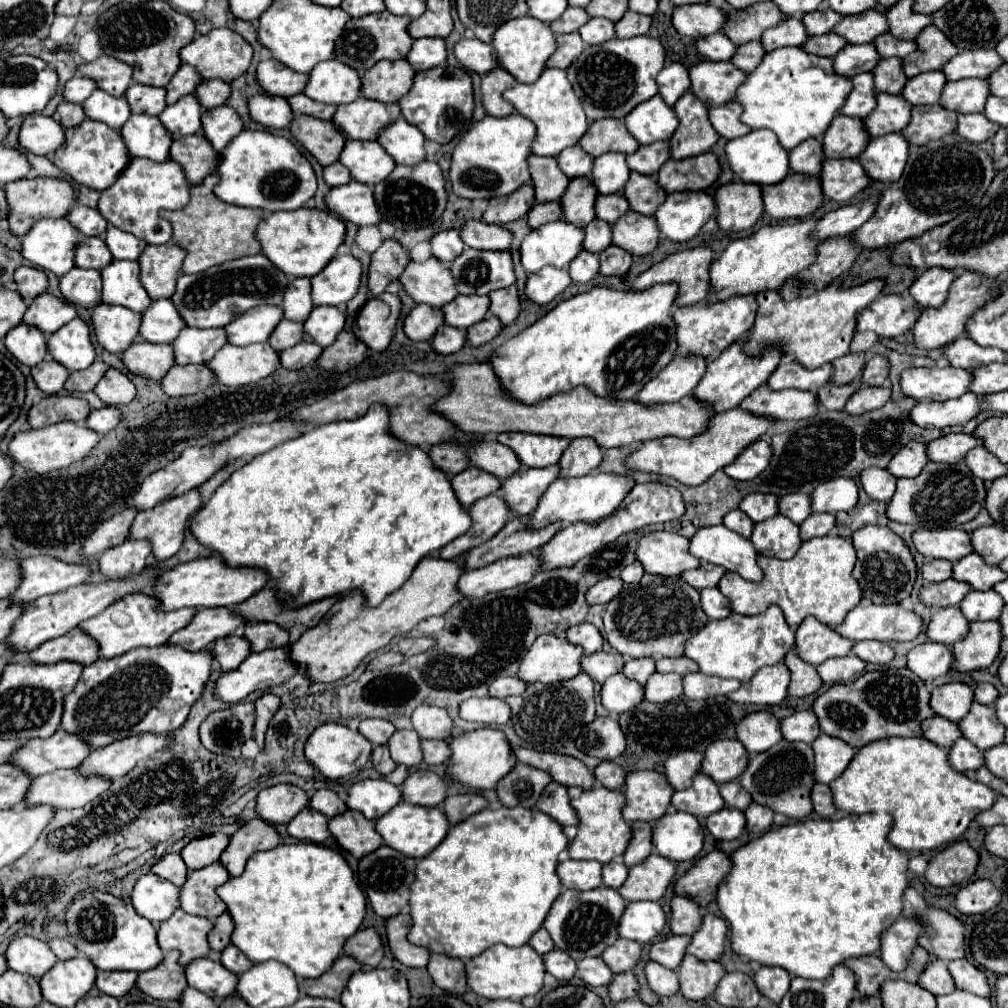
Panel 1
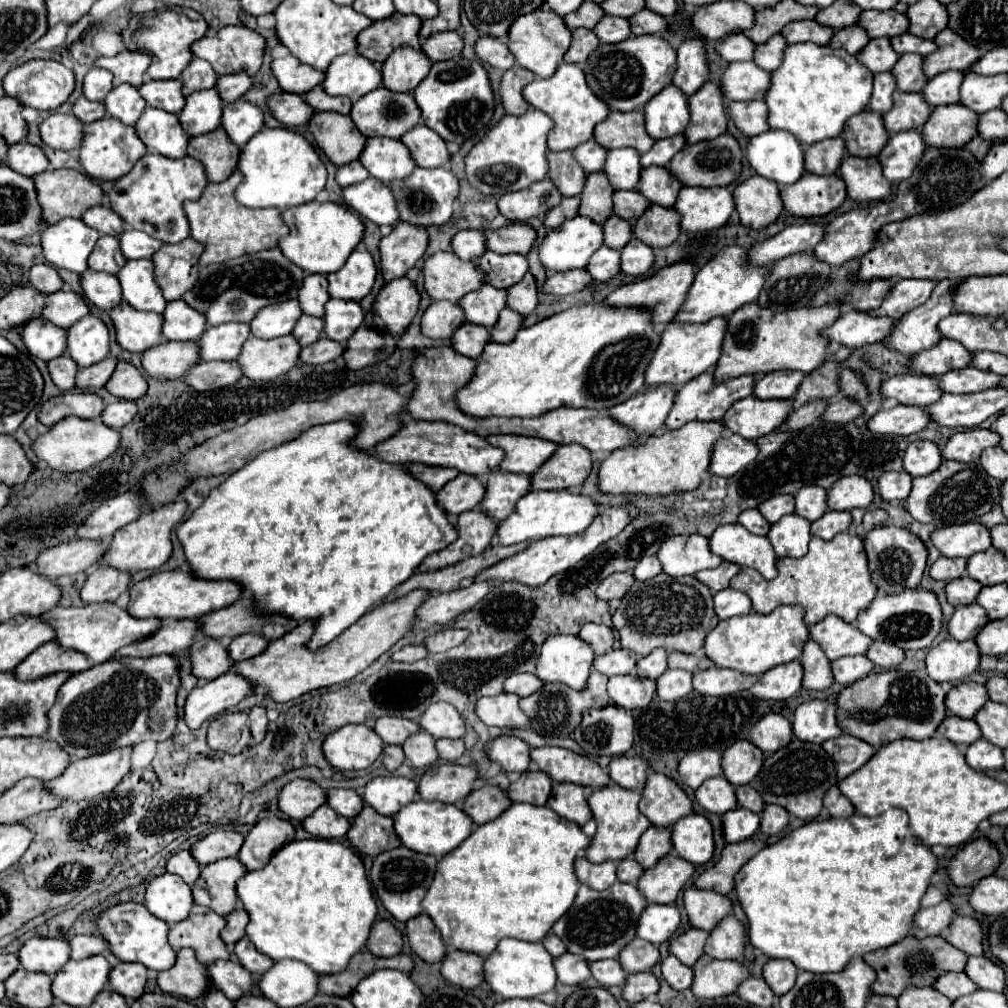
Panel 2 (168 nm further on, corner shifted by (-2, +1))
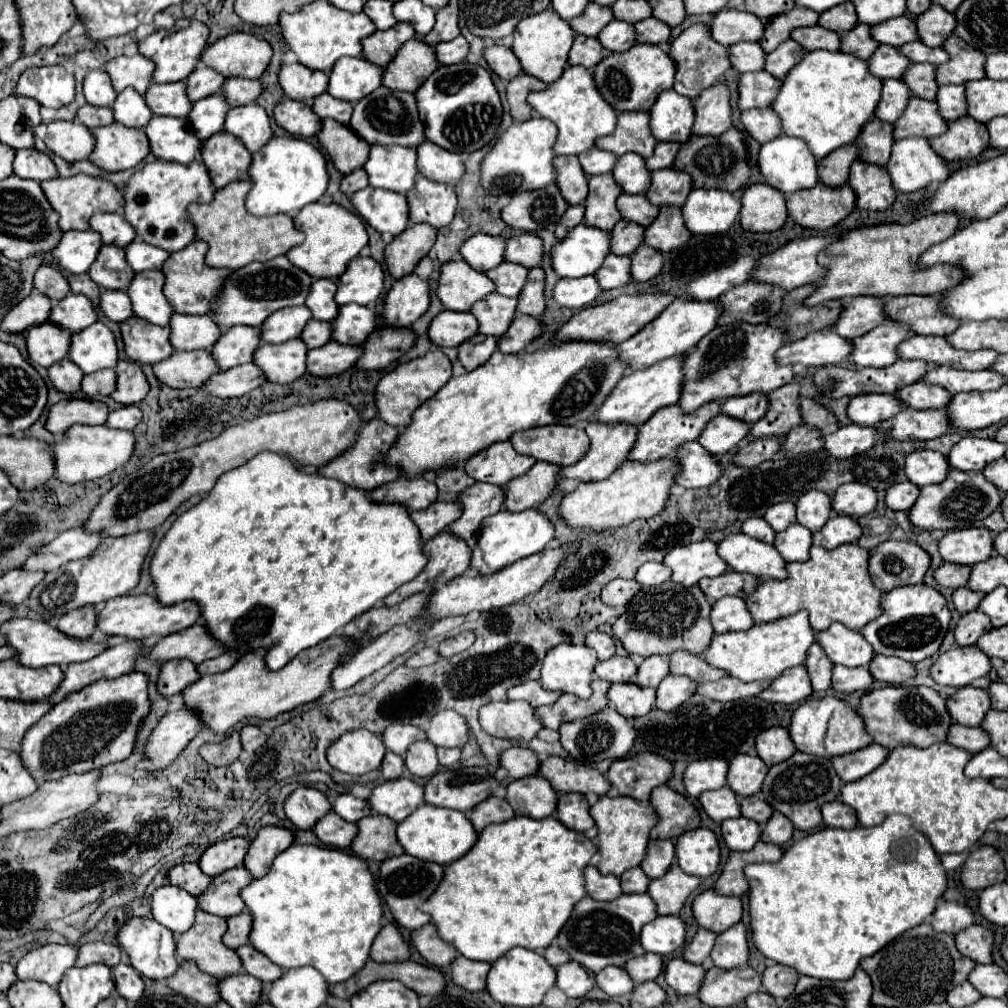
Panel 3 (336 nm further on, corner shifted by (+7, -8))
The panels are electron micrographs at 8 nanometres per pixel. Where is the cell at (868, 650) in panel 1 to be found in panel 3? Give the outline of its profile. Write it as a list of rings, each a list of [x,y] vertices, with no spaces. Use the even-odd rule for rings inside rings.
[[[881,654],[873,656],[869,664],[869,672],[877,682],[885,682],[885,684],[903,684],[905,680],[915,676],[915,668],[909,662],[895,656],[881,656]]]

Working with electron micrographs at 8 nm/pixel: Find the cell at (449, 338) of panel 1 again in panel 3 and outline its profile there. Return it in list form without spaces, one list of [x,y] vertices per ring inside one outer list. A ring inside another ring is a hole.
[[[475,334],[469,340],[465,340],[459,348],[457,360],[463,364],[465,370],[473,370],[481,366],[489,356],[497,350],[497,338],[495,336],[485,336],[485,334]]]

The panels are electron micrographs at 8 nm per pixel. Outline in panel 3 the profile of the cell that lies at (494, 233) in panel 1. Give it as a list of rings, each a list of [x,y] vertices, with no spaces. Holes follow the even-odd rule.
[[[523,232],[523,234],[515,234],[507,238],[507,246],[505,246],[507,262],[515,262],[525,268],[533,268],[533,266],[539,266],[541,254],[543,254],[543,242],[535,234]]]

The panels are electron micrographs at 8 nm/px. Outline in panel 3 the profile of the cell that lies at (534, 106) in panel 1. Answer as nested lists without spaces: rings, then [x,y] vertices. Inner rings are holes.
[[[567,66],[561,78],[557,78],[549,88],[541,92],[531,92],[527,96],[527,102],[539,116],[551,120],[557,126],[559,134],[557,134],[557,142],[553,144],[555,154],[563,154],[563,156],[575,154],[577,156],[593,148],[597,138],[607,136],[615,130],[617,112],[613,112],[613,108],[609,108],[609,104],[601,100],[601,94],[597,92],[597,88],[593,88],[591,72],[581,66]]]

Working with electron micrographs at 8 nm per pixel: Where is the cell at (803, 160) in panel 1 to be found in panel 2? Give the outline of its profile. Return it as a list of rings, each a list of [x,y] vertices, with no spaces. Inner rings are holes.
[[[842,137],[814,143],[806,151],[806,169],[816,175],[838,173],[838,167],[842,165],[842,159],[844,159],[844,153],[848,155],[846,143]]]

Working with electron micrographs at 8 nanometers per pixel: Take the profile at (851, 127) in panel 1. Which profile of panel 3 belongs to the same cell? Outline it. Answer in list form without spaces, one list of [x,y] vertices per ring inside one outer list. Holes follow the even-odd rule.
[[[877,118],[869,120],[859,136],[857,136],[857,152],[859,152],[859,160],[867,162],[867,164],[877,164],[877,166],[885,166],[889,160],[889,152],[893,146],[893,136],[891,136],[891,124],[881,122]]]

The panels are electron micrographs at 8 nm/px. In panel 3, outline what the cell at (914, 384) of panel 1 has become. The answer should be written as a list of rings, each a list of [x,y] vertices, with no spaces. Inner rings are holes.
[[[861,392],[849,402],[849,418],[855,424],[877,426],[879,422],[895,416],[905,404],[895,394],[877,394],[877,392]]]

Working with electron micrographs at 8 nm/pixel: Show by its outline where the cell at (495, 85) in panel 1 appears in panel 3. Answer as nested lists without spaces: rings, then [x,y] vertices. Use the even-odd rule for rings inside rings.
[[[521,74],[515,80],[511,80],[507,84],[507,102],[509,102],[513,120],[517,120],[517,122],[529,120],[533,110],[527,104],[527,94],[535,92],[535,90],[545,90],[545,88],[547,86],[541,80],[537,80],[535,76],[529,76],[529,74]],[[527,110],[529,110],[529,114],[527,114]]]

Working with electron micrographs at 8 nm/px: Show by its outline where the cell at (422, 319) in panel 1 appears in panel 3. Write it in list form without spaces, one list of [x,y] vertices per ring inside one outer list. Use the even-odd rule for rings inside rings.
[[[439,312],[429,324],[427,336],[437,346],[459,346],[477,332],[477,320],[469,312]]]

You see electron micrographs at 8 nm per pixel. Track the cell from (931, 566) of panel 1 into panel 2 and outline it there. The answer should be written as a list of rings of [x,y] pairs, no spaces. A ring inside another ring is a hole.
[[[940,557],[932,567],[930,575],[932,579],[942,579],[942,581],[952,581],[958,579],[966,573],[966,563],[968,559],[950,559],[950,557]]]

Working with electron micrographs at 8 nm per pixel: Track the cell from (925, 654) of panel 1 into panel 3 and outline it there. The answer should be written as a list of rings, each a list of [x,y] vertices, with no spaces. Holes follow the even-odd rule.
[[[955,646],[943,652],[931,666],[931,678],[943,686],[963,688],[975,678],[987,676],[991,670],[991,660],[975,646]]]

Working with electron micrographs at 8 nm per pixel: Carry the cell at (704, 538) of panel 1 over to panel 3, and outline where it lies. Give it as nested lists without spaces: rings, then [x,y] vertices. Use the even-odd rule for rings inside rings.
[[[729,534],[717,544],[717,554],[735,572],[749,572],[761,580],[783,580],[787,576],[785,562],[779,552],[759,540],[745,534]]]

